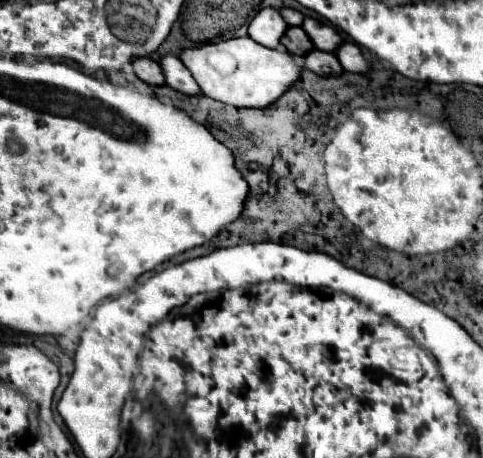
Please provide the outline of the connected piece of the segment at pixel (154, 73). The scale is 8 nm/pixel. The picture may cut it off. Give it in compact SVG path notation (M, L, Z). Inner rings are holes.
M149 57L133 59L133 69L137 77L149 85L165 85L165 75L161 73L161 65Z

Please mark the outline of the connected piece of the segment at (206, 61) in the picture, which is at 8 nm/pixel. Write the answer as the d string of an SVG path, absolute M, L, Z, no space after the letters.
M251 37L187 49L181 55L181 61L201 85L203 95L233 107L269 107L295 81L299 81L303 73L303 65L299 65L289 51L257 45Z

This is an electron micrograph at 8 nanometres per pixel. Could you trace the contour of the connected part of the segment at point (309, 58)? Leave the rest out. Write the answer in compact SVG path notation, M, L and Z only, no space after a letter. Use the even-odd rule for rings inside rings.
M313 49L311 53L305 55L305 67L317 75L343 75L345 73L335 53L327 53L319 49Z

